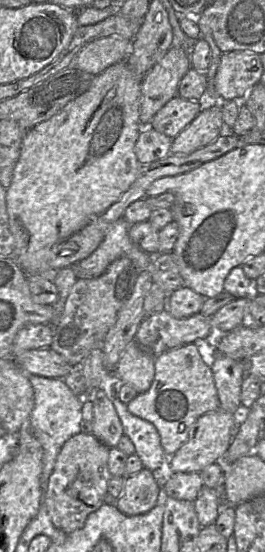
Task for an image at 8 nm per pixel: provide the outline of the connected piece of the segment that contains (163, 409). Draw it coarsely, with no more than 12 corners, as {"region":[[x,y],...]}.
{"region":[[193,343],[155,357],[127,409],[171,457],[199,417],[220,409]]}

